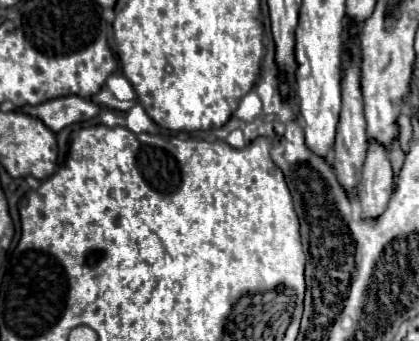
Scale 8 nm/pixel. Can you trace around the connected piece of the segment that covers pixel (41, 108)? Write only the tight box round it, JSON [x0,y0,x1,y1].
[19,95,99,131]

